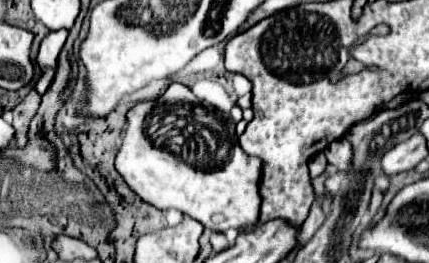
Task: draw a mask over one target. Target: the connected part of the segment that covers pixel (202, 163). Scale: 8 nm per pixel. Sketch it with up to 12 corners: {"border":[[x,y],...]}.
{"border":[[187,86],[127,112],[115,170],[205,228],[257,224],[261,160]]}

